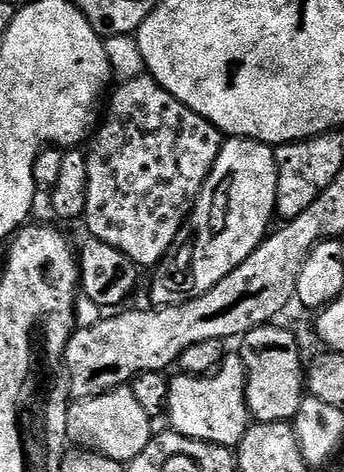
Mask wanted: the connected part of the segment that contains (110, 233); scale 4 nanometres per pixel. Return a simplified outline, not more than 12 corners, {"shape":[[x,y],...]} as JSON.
{"shape":[[149,75],[110,94],[82,220],[155,267],[222,150]]}

